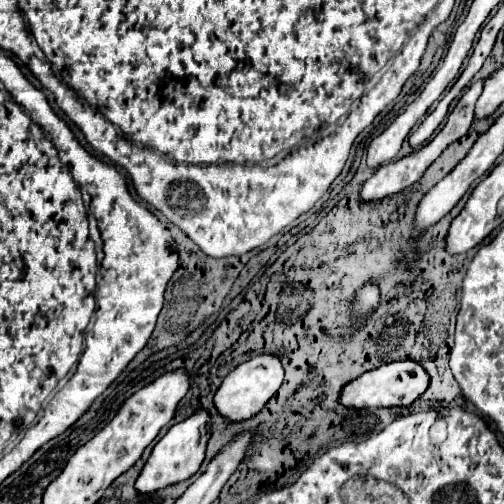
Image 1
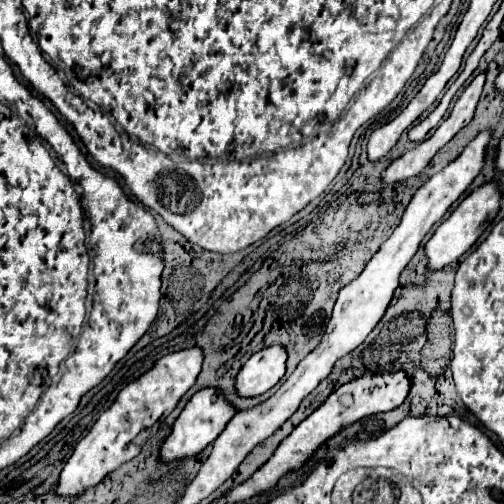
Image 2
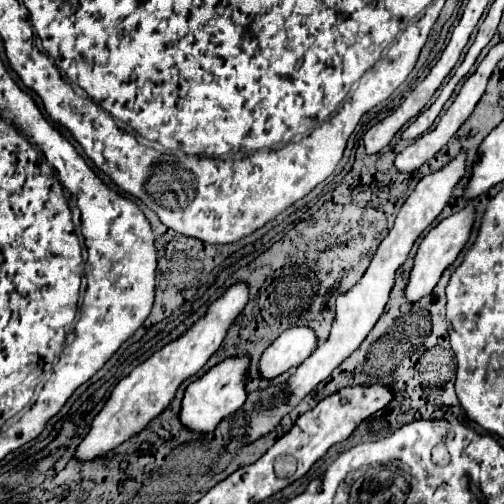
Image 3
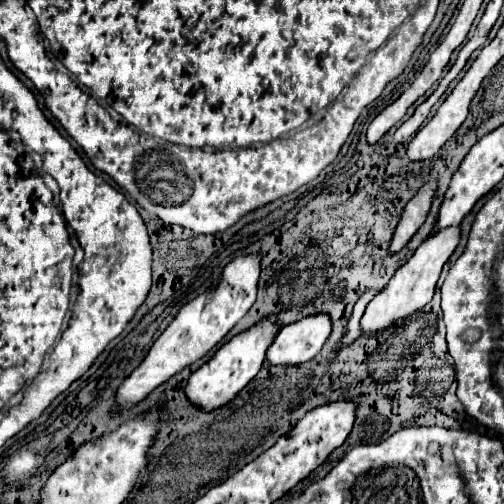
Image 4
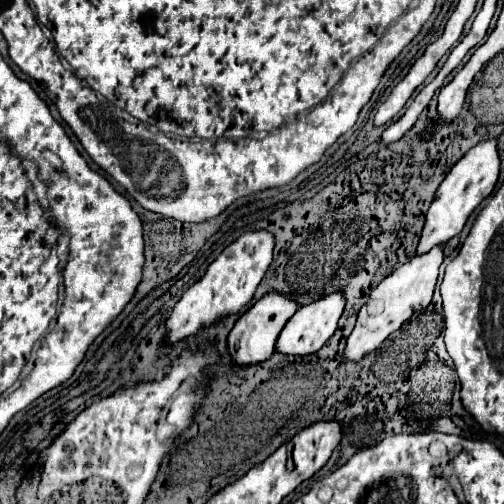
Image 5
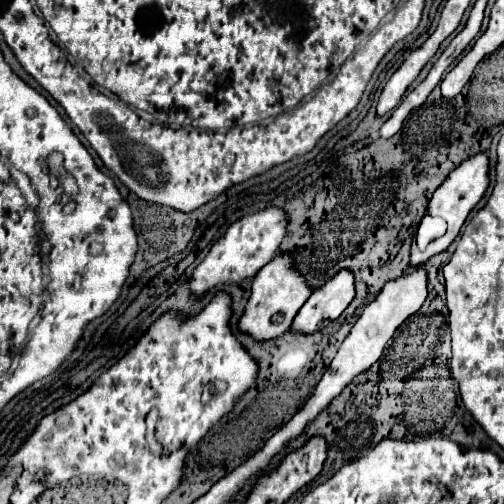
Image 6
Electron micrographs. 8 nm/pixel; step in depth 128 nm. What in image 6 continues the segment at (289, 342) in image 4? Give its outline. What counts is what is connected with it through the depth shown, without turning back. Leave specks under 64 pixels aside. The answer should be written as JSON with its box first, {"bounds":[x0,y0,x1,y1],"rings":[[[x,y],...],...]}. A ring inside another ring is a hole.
{"bounds":[290,270,354,334],"rings":[[[348,270],[338,272],[322,288],[314,290],[296,314],[290,330],[296,334],[312,334],[334,322],[354,298],[354,276]]]}

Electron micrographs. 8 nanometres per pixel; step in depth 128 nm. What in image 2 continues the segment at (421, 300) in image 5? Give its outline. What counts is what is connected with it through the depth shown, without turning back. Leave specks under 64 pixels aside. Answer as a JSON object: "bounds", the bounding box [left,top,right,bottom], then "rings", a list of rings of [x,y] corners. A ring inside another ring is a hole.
{"bounds":[426,180,502,270],"rings":[[[490,180],[482,186],[478,186],[476,190],[472,190],[458,206],[456,210],[450,214],[448,220],[444,220],[438,230],[434,232],[434,236],[426,242],[426,256],[428,256],[428,266],[430,270],[440,270],[446,264],[458,260],[462,254],[466,254],[474,242],[482,236],[482,232],[486,230],[486,226],[494,220],[494,214],[498,214],[500,210],[500,198],[502,198],[502,190],[498,186],[498,180]]]}

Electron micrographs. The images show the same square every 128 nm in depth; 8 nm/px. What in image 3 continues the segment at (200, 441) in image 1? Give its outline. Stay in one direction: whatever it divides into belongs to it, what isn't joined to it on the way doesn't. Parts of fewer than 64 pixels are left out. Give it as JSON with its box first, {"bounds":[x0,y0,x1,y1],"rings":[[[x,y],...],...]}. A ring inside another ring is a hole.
{"bounds":[180,356,248,434],"rings":[[[238,356],[238,358],[228,358],[208,370],[204,376],[200,376],[196,382],[192,382],[182,400],[182,410],[180,410],[180,422],[184,428],[190,432],[200,432],[200,434],[210,434],[216,430],[216,426],[236,410],[240,410],[246,402],[246,368],[248,368],[248,356]]]}

